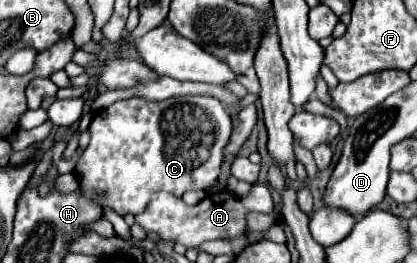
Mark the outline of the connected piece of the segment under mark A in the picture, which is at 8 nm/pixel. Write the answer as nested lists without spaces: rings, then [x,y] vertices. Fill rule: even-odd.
[[[254,185],[248,197],[236,197],[230,191],[216,193],[212,197],[206,197],[194,207],[188,207],[180,197],[174,197],[172,193],[156,193],[152,201],[148,203],[146,211],[136,215],[136,223],[146,233],[158,233],[160,239],[174,239],[176,243],[182,243],[186,247],[198,247],[204,241],[210,239],[232,239],[238,235],[244,235],[246,227],[246,213],[258,211],[258,213],[270,213],[274,209],[274,201],[270,195],[270,189],[264,185]]]

